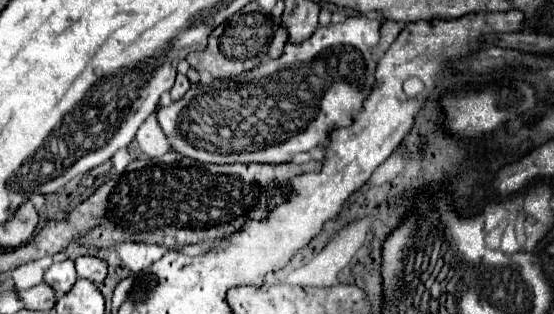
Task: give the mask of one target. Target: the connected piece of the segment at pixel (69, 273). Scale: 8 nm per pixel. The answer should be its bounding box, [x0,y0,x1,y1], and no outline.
[45,260,77,292]

